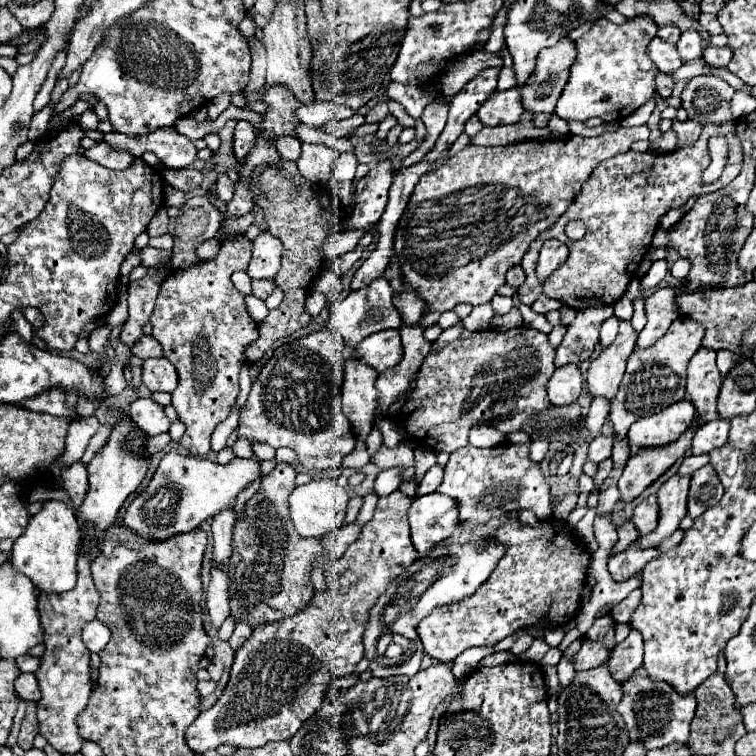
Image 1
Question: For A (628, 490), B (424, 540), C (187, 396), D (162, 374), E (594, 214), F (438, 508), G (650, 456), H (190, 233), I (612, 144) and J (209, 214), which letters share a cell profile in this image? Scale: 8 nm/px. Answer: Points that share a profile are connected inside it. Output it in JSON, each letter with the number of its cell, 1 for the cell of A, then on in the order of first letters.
{"A":1,"B":2,"C":3,"D":4,"E":5,"F":2,"G":1,"H":6,"I":7,"J":6}

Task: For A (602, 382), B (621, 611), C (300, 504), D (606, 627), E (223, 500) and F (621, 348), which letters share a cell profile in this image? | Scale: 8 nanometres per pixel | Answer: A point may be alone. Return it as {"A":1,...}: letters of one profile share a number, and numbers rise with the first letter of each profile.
{"A":1,"B":2,"C":3,"D":4,"E":5,"F":1}

